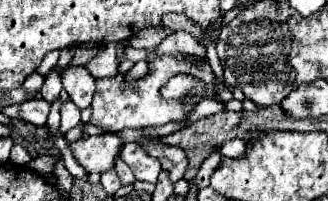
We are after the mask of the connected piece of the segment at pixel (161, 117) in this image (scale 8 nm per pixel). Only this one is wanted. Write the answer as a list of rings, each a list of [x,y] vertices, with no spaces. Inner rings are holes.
[[[152,50],[148,52],[148,68],[150,72],[136,80],[136,82],[126,82],[126,74],[118,72],[114,78],[98,78],[96,80],[96,94],[92,100],[92,118],[90,124],[102,128],[104,132],[120,132],[120,128],[146,128],[146,126],[160,126],[168,122],[182,122],[186,120],[188,112],[192,110],[194,104],[198,104],[204,98],[214,98],[216,96],[216,84],[214,84],[214,72],[210,68],[208,58],[200,56],[186,56],[186,54],[154,54]],[[174,74],[190,74],[194,78],[200,78],[204,82],[204,92],[186,98],[186,100],[164,100],[160,94],[160,88],[174,76]]]

